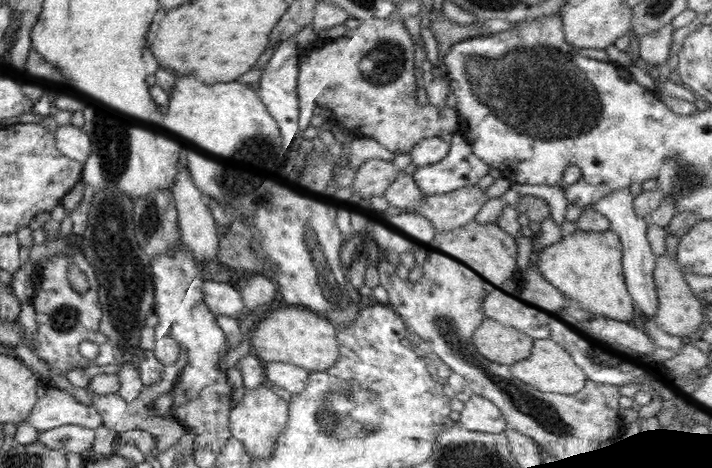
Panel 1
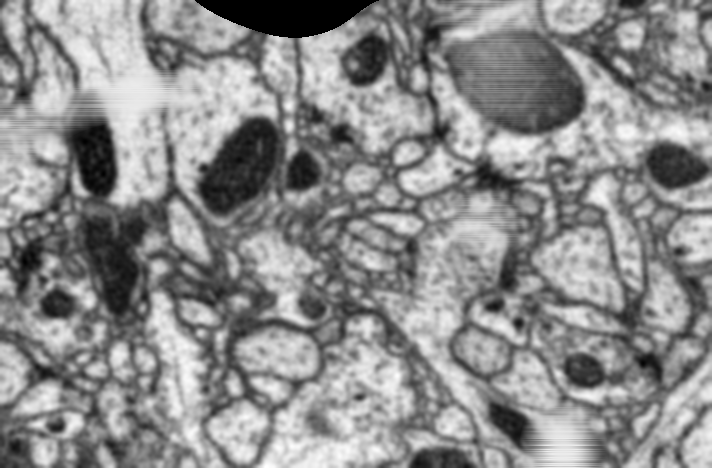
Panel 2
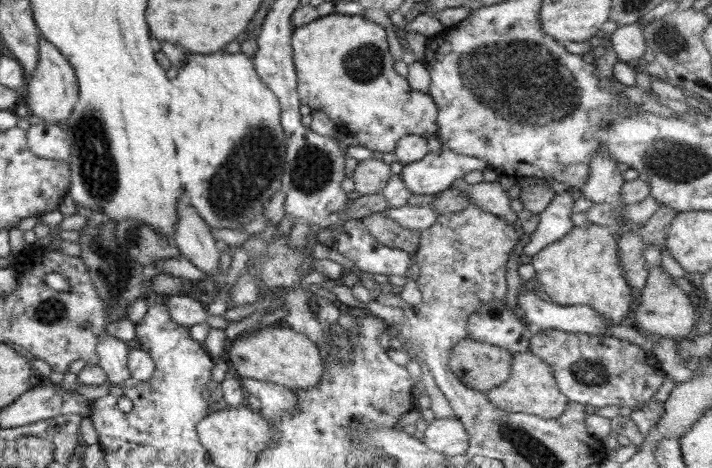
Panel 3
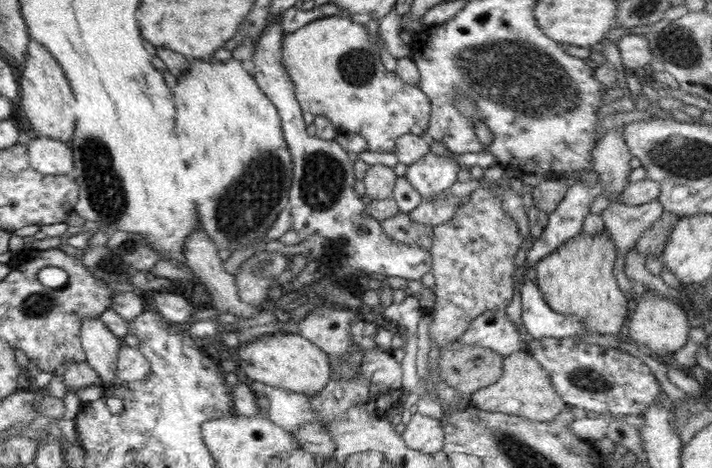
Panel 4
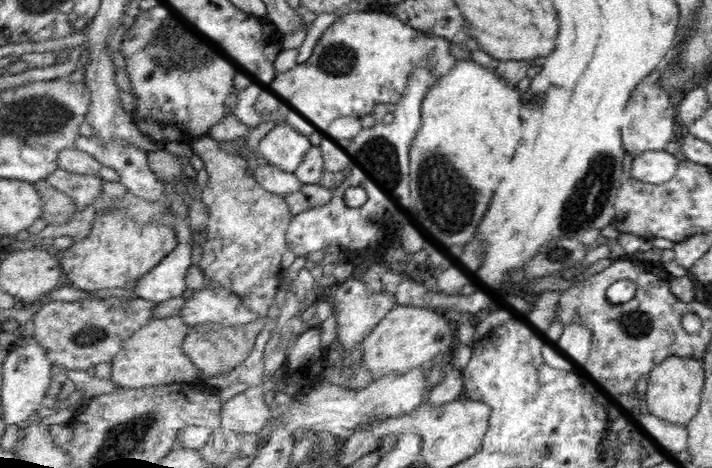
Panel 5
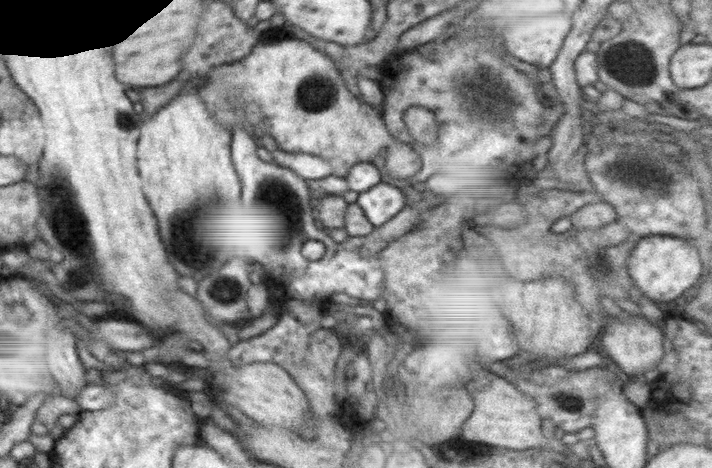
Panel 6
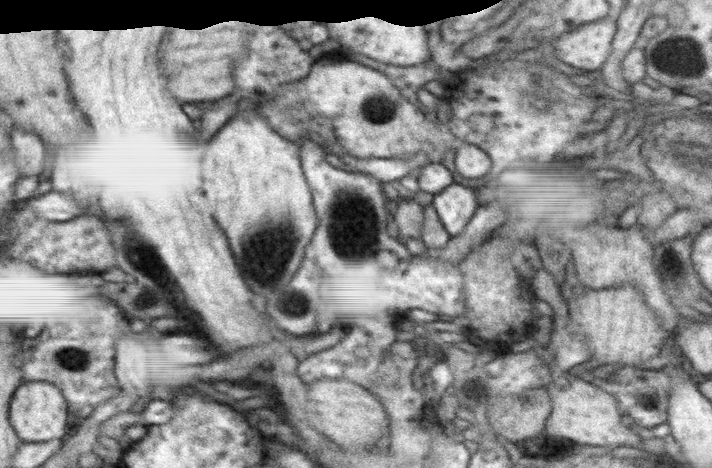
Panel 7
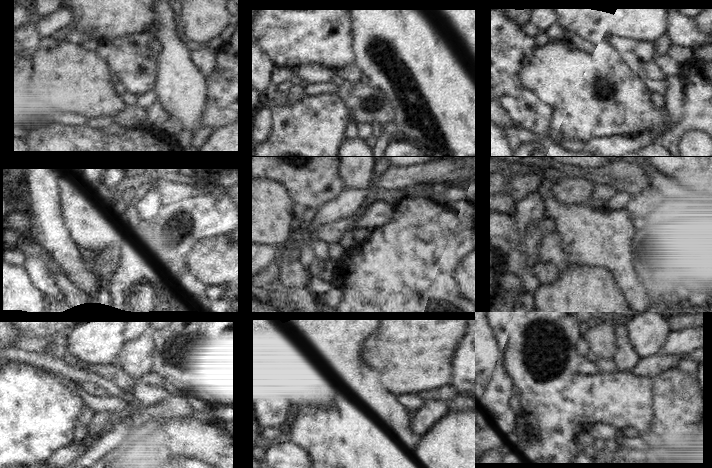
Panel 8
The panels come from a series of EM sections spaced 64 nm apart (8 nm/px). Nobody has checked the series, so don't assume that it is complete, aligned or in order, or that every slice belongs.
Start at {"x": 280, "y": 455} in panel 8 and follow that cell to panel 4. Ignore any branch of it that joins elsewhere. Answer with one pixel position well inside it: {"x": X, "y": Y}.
{"x": 47, "y": 158}

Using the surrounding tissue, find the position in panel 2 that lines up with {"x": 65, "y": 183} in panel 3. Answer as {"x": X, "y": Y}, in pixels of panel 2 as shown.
{"x": 66, "y": 187}

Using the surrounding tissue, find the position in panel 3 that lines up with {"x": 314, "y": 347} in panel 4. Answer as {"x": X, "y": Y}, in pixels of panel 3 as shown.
{"x": 309, "y": 344}

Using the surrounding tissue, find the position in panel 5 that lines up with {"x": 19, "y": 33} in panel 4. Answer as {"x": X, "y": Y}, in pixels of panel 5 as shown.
{"x": 673, "y": 60}

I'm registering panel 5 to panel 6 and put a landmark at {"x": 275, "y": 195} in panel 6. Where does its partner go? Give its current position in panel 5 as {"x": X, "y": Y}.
{"x": 376, "y": 157}

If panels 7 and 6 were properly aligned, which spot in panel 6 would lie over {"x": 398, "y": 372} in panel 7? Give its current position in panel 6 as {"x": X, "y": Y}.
{"x": 323, "y": 362}

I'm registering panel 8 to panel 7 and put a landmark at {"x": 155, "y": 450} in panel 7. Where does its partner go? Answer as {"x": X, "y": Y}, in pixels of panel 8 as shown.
{"x": 378, "y": 252}

